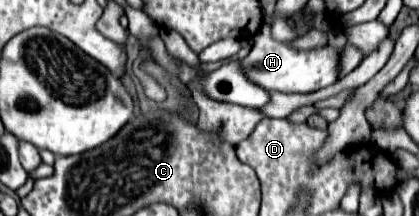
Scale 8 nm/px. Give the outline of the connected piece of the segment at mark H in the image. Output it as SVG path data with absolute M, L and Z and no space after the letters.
M263 26L259 30L259 34L255 36L253 48L245 58L237 58L237 62L241 64L245 76L257 84L259 88L271 92L299 92L299 94L307 94L307 92L315 92L321 90L329 84L335 84L337 80L337 68L339 68L339 52L337 48L325 46L325 48L317 48L317 50L295 50L285 42L277 42L271 38L271 30L267 26Z

